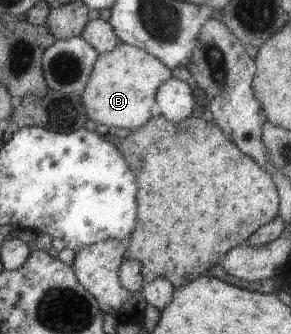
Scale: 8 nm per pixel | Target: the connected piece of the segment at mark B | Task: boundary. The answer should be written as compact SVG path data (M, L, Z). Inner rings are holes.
M120 42L114 50L97 56L92 78L80 95L88 118L109 127L128 128L134 131L152 119L152 108L157 101L157 92L161 84L170 77L172 72L158 57L129 42Z

